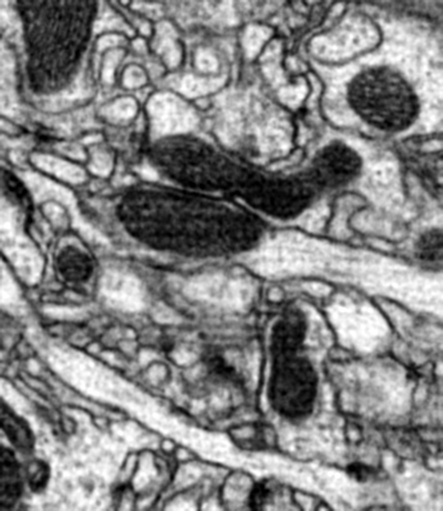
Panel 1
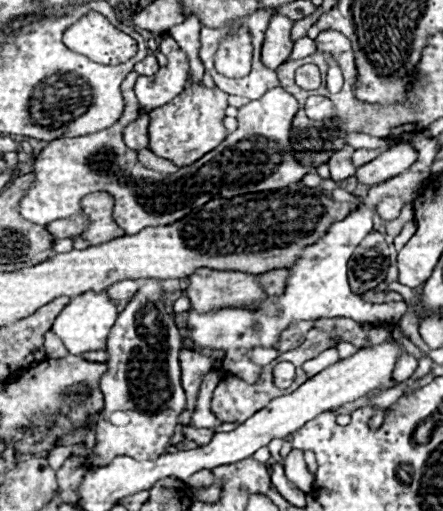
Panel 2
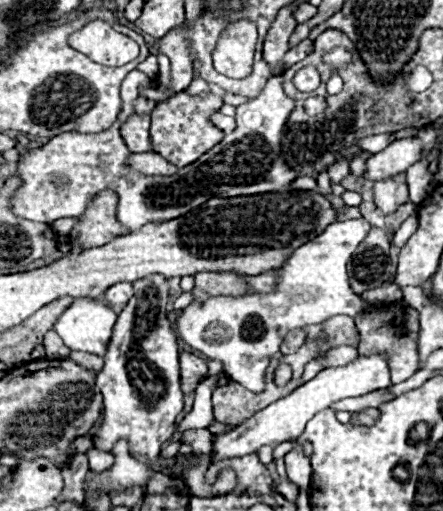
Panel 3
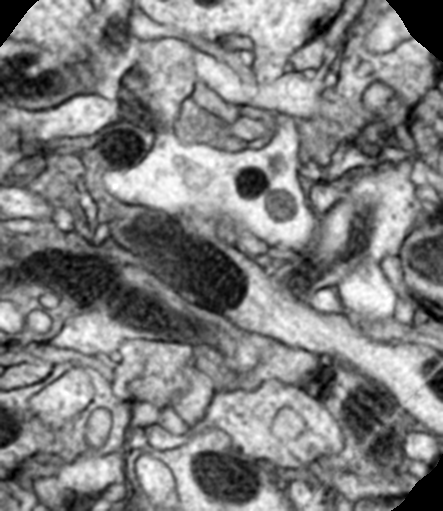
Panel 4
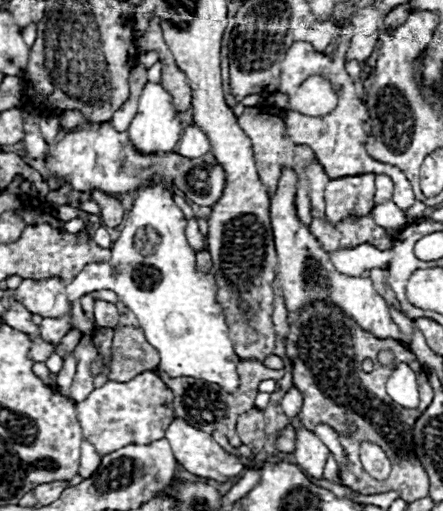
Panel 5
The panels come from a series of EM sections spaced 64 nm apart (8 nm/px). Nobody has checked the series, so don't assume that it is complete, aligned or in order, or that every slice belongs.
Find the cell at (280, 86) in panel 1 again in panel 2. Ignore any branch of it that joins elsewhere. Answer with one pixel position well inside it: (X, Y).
(167, 83)

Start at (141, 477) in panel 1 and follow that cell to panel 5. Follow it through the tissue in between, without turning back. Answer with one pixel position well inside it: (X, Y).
(20, 320)

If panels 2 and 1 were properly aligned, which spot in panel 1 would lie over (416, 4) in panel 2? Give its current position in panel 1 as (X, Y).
(26, 4)

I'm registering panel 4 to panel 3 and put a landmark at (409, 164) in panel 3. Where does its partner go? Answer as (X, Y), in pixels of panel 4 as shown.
(24, 190)

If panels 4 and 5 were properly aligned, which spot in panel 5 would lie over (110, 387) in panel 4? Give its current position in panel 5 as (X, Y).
(393, 261)

